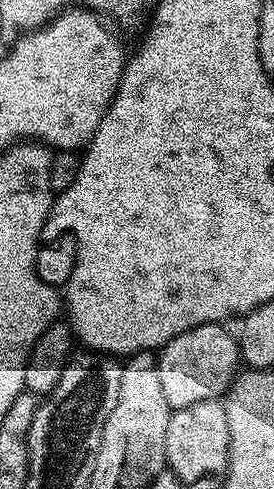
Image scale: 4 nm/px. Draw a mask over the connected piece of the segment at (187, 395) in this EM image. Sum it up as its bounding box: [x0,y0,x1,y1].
[157,323,240,410]

